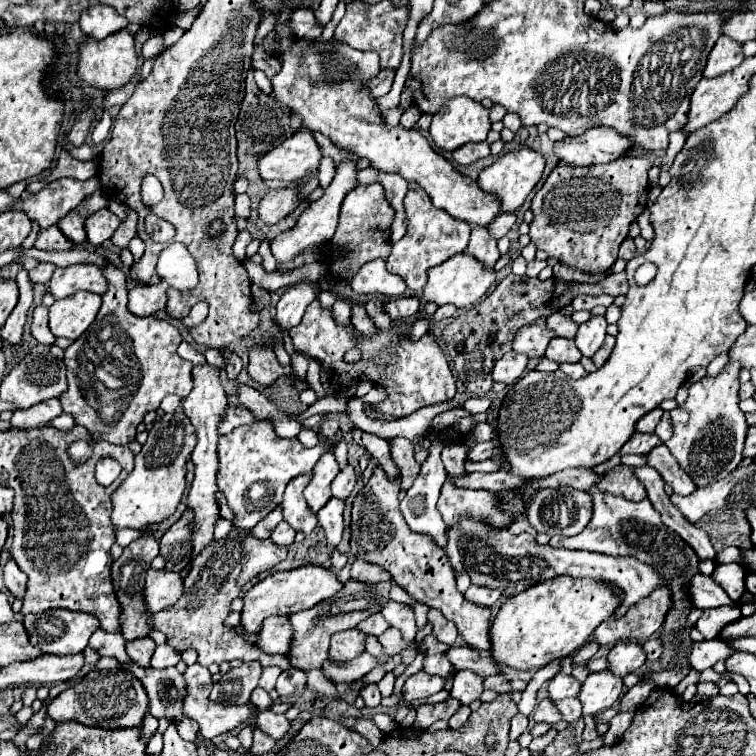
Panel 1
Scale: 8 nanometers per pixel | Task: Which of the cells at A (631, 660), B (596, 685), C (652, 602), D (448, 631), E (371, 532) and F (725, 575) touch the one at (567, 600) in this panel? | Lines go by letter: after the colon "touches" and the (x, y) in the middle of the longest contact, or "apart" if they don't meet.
A: apart
B: apart
C: touches (601, 623)
D: apart
E: touches (490, 637)
F: apart

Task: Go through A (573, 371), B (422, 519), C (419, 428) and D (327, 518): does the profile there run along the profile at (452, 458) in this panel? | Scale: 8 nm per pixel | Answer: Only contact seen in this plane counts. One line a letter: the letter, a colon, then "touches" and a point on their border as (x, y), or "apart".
A: apart
B: touches (441, 460)
C: apart
D: apart

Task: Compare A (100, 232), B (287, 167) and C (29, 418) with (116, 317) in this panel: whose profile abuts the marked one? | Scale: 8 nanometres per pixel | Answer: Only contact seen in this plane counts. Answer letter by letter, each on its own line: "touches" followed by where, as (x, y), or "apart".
A: apart
B: apart
C: touches (61, 405)

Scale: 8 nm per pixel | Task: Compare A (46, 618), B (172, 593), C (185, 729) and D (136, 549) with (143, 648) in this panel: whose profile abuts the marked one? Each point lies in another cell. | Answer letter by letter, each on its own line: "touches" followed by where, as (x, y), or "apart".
A: apart
B: apart
C: touches (139, 664)
D: touches (137, 638)

